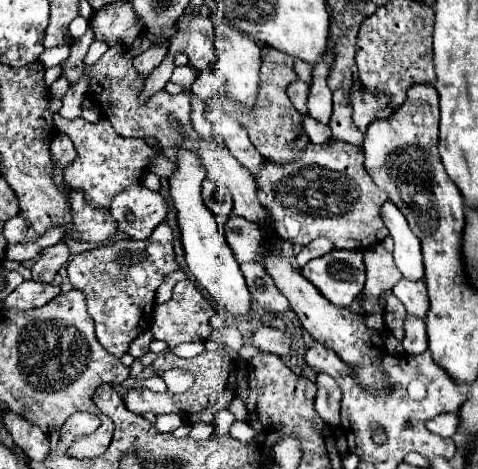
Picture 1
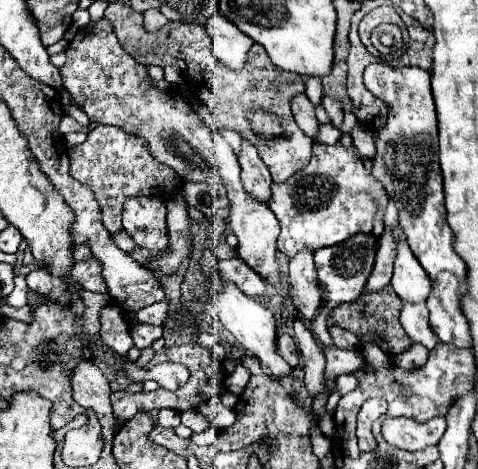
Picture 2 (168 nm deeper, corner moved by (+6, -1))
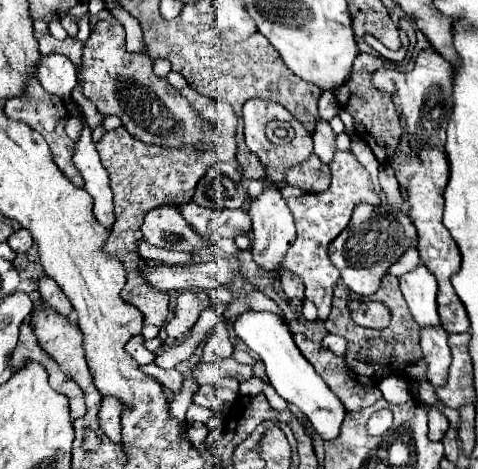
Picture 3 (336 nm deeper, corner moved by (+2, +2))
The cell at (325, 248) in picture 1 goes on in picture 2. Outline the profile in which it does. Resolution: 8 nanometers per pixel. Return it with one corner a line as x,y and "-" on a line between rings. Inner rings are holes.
312,250
300,252
292,262
290,262
290,276
292,284
292,302
296,310
306,318
314,320
320,304
320,290
316,284
316,268
312,260

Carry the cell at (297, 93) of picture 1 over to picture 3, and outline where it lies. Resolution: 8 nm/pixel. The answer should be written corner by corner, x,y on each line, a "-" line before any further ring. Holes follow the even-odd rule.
324,119
316,121
316,131
312,133
312,139
314,139
314,153
320,157
320,161
330,163
336,149
336,141
334,141
334,131
330,129
328,121

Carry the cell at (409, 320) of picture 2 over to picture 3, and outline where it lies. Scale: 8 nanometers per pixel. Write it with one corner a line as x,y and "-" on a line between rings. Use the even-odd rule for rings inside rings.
420,327
420,345
424,359
428,361
428,381
432,385
444,385
450,367
450,349
448,349
448,333
442,327
424,329

